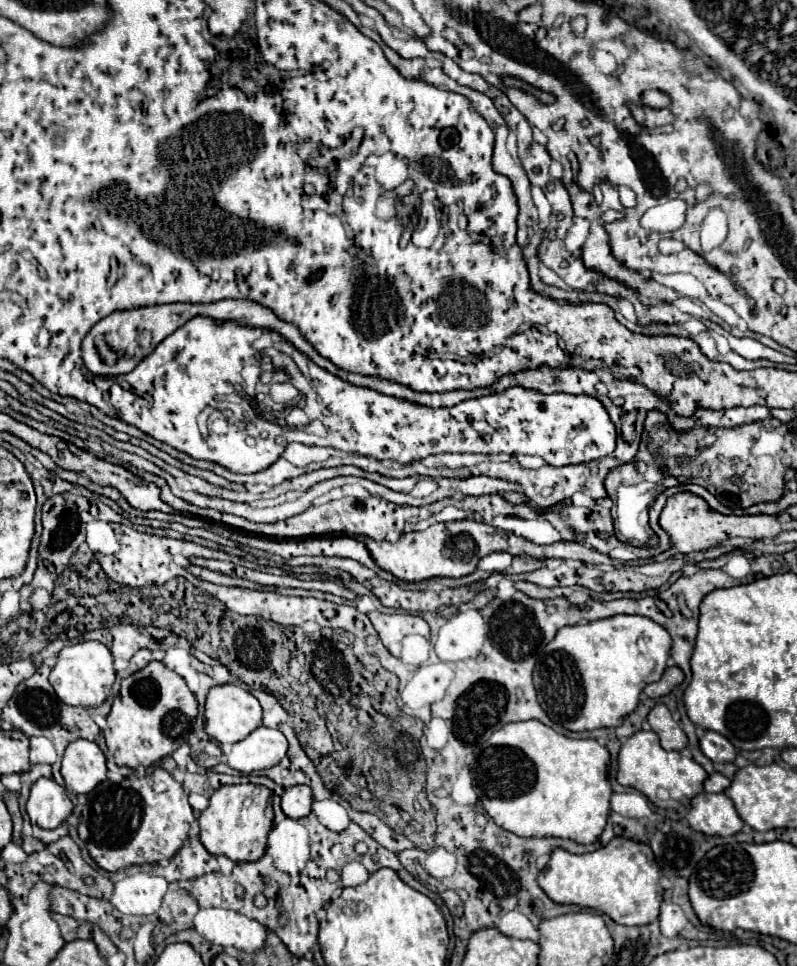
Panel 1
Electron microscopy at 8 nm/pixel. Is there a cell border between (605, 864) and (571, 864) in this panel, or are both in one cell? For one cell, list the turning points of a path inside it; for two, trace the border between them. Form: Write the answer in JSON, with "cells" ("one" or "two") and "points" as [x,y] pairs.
{"cells":"one","points":[[588,867]]}

